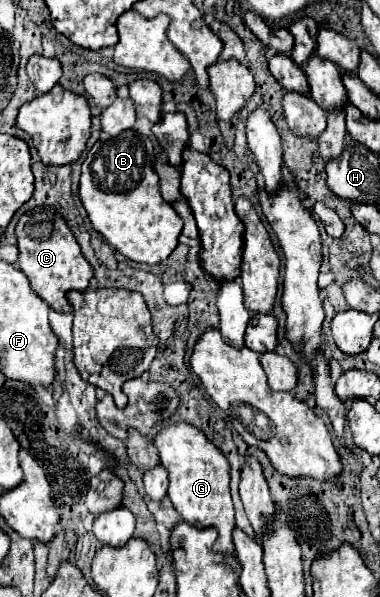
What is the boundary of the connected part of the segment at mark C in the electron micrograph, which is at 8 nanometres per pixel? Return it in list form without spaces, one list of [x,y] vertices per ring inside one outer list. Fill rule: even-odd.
[[[46,206],[44,210],[36,212],[26,212],[18,226],[16,226],[16,236],[18,236],[18,248],[20,248],[20,270],[28,276],[32,290],[48,302],[56,312],[72,312],[72,306],[66,298],[68,290],[86,290],[94,270],[88,264],[88,260],[82,256],[82,250],[66,226],[64,218],[60,216],[58,210],[52,206]]]

